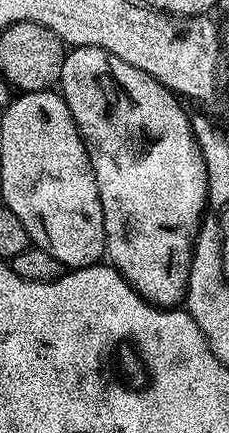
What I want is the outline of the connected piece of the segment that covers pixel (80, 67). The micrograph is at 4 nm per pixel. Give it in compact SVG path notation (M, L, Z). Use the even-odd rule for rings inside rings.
M74 47L64 56L62 73L58 84L59 94L63 95L66 105L76 122L76 128L80 130L82 141L86 145L86 153L90 157L90 165L96 174L98 185L98 197L102 201L102 217L104 218L104 245L106 259L117 273L124 278L131 287L136 290L147 303L153 303L161 309L176 309L185 302L188 293L188 278L190 277L190 265L192 264L192 249L194 236L200 229L200 220L206 214L208 204L206 165L203 163L203 153L196 143L192 132L189 112L180 108L181 100L167 87L163 87L154 77L142 73L142 69L134 69L134 65L126 65L114 53L106 53L106 49L97 47Z

